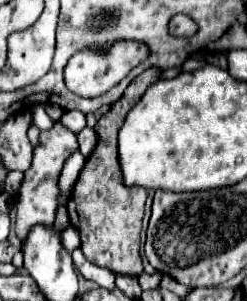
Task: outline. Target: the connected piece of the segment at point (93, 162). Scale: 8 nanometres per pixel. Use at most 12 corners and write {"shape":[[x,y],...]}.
{"shape":[[157,69],[99,119],[67,201],[85,257],[141,275],[147,189],[127,187],[117,133]]}

